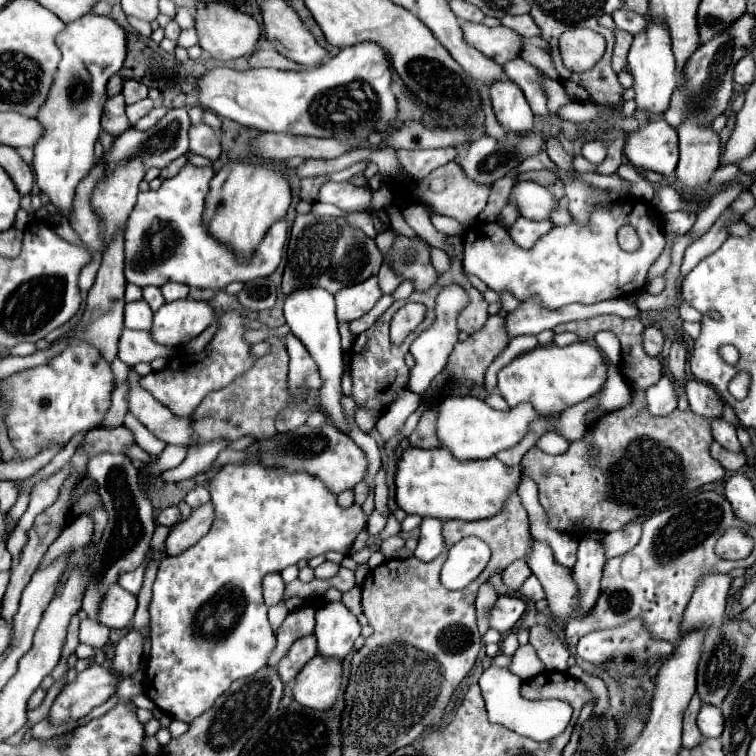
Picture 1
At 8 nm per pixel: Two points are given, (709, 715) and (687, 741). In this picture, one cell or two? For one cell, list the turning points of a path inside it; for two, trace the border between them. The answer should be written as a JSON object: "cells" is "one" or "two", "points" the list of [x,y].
{"cells":"two","points":[[703,705],[700,708],[697,717],[697,725],[703,736]]}

